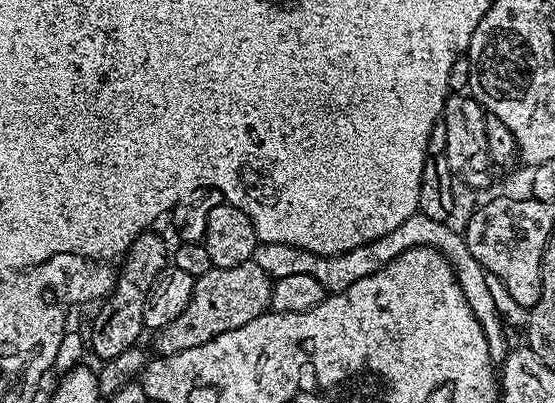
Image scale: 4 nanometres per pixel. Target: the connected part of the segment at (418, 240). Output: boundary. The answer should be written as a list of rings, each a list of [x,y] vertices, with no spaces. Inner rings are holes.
[[[417,213],[413,217],[409,217],[409,221],[404,221],[400,227],[393,229],[393,233],[385,233],[385,237],[381,237],[369,245],[361,245],[349,253],[318,255],[309,253],[305,249],[297,249],[293,245],[256,242],[251,254],[251,262],[256,263],[260,269],[265,269],[265,273],[272,281],[281,277],[308,275],[316,279],[328,293],[334,293],[353,285],[353,281],[361,281],[361,277],[369,277],[369,273],[381,269],[386,263],[393,261],[393,257],[405,253],[411,247],[431,247],[438,251],[442,258],[451,260],[455,276],[459,278],[459,284],[465,293],[466,307],[473,309],[477,321],[483,327],[492,360],[502,360],[509,350],[506,335],[508,332],[505,330],[502,317],[497,313],[497,304],[493,302],[493,297],[489,293],[489,284],[485,281],[487,271],[473,257],[473,253],[469,253],[466,238],[460,232],[458,235],[451,226],[450,222],[431,220],[429,217]]]

